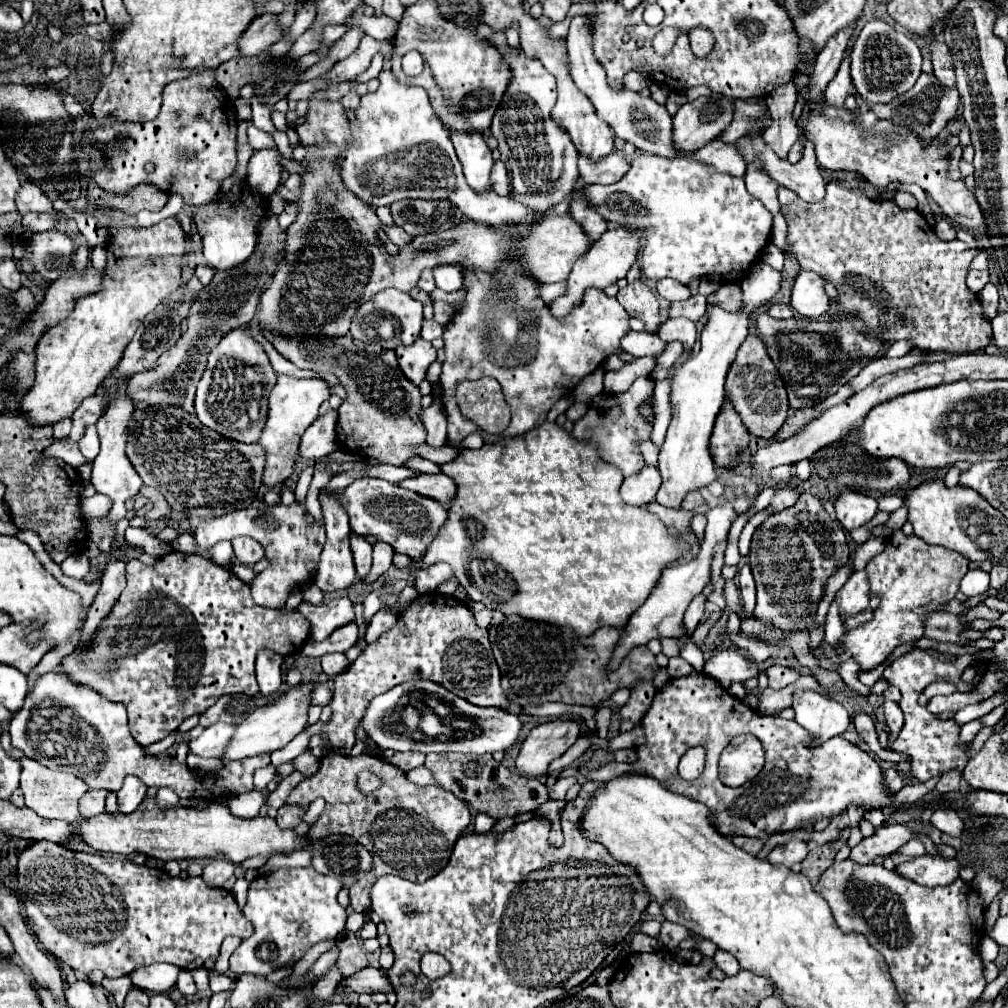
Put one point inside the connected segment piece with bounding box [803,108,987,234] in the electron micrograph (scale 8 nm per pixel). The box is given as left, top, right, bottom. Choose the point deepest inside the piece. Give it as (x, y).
(880, 151)

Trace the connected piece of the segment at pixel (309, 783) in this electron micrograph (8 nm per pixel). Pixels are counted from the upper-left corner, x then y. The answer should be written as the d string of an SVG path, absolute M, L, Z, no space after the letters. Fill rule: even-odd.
M329 752L321 758L319 770L293 788L287 804L309 806L309 802L317 796L325 798L325 810L313 824L315 828L307 832L309 838L349 834L373 854L373 870L349 890L351 908L357 912L367 910L367 886L371 886L379 876L397 874L411 882L425 882L439 874L447 866L457 838L471 822L467 804L455 798L455 794L433 784L425 788L415 786L405 778L403 770L389 764L381 756L365 752L359 756ZM363 770L369 770L381 778L381 786L369 796L363 794L357 784L357 776Z

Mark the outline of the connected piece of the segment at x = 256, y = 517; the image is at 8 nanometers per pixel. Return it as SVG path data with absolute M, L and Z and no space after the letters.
M297 502L291 506L283 506L283 504L267 506L267 512L259 510L259 508L243 508L243 510L235 510L231 514L219 516L219 518L201 520L197 524L197 528L193 530L193 536L201 548L199 554L205 558L209 558L205 554L205 548L209 548L221 540L231 540L237 536L255 538L267 550L267 558L271 560L271 566L253 580L253 584L251 584L253 600L259 606L281 608L281 606L285 606L285 600L293 588L303 586L313 580L317 562L319 562L319 554L325 544L323 524L309 522L305 514L307 514L305 508Z

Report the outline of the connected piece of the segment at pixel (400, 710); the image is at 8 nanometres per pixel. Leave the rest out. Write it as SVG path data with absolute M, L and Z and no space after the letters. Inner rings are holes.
M411 680L395 686L393 690L373 698L365 716L363 728L371 734L371 740L383 750L419 750L419 752L471 752L493 754L509 750L521 732L521 720L499 708L479 708L445 690L431 680ZM435 718L439 726L435 732L423 730L423 720Z

